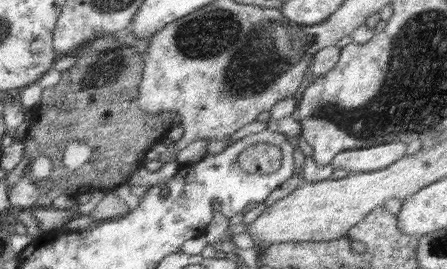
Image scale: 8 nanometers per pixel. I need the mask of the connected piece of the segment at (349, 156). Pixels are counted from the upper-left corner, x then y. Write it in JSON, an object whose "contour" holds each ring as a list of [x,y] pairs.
{"contour":[[[392,142],[347,150],[337,154],[329,165],[332,169],[342,168],[352,173],[377,171],[406,156],[407,145],[406,142]]]}

